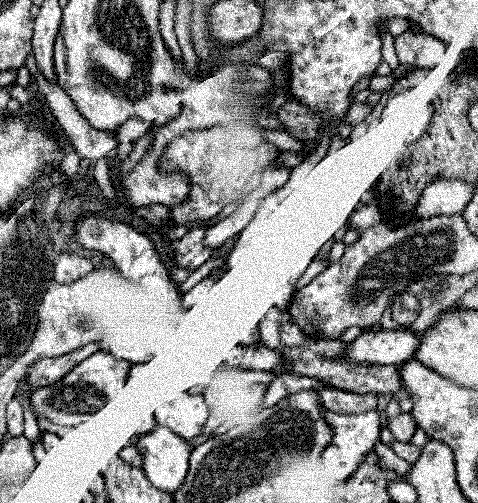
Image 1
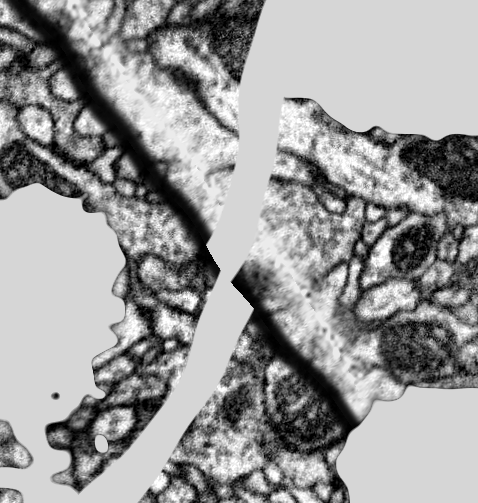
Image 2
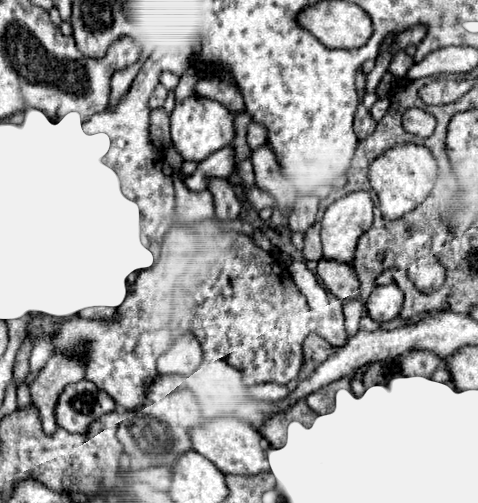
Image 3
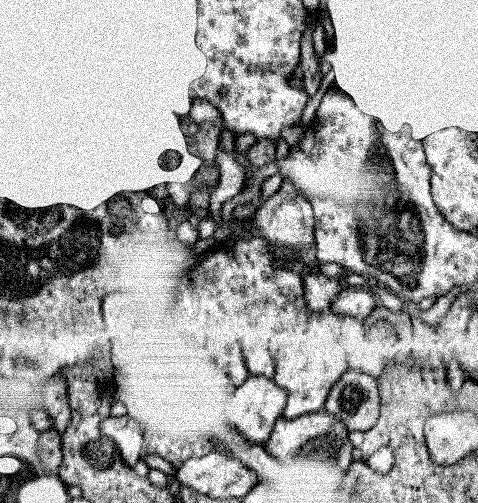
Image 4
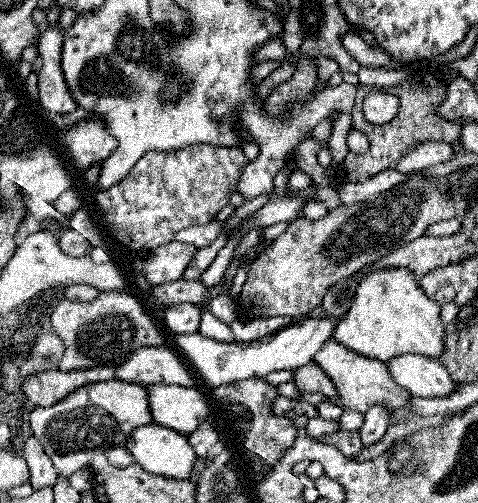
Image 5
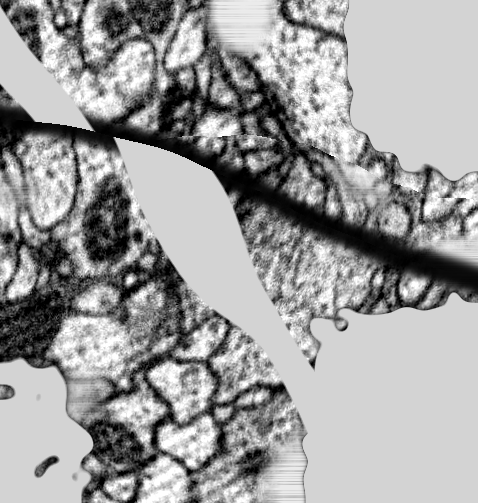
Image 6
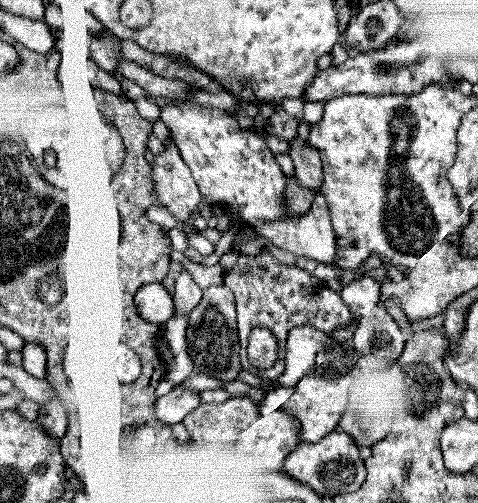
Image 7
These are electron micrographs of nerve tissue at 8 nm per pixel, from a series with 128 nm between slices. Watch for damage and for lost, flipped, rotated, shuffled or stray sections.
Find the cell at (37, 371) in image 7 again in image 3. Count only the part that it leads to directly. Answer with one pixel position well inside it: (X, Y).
(444, 335)

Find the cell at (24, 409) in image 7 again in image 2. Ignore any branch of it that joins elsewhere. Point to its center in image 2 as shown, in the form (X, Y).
(114, 422)

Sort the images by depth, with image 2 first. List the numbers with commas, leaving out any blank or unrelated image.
2, 5, 1, 6, 3, 4, 7

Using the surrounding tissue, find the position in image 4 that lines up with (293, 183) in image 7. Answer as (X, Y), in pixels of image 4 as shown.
(275, 195)

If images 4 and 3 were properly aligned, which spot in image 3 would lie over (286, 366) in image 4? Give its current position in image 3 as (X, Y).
(163, 377)

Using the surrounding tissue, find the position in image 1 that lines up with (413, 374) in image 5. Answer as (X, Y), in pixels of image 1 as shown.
(477, 385)

